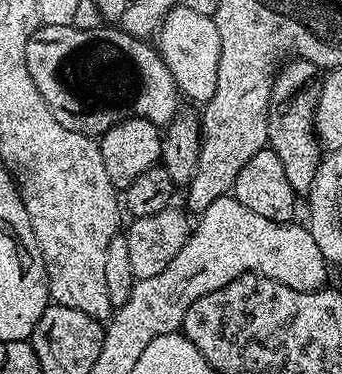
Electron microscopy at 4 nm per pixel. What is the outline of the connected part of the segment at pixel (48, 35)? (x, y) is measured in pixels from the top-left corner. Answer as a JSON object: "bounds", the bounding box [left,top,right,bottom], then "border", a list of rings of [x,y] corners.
{"bounds":[27,24,181,138],"border":[[[44,24],[36,28],[27,43],[29,78],[33,78],[33,86],[41,90],[45,106],[53,110],[53,118],[57,118],[65,130],[73,130],[82,136],[98,138],[117,122],[128,120],[131,116],[166,126],[180,111],[181,93],[158,51],[147,44],[150,43],[146,39],[131,36],[119,26],[100,26],[91,31],[75,29],[72,24]]]}

